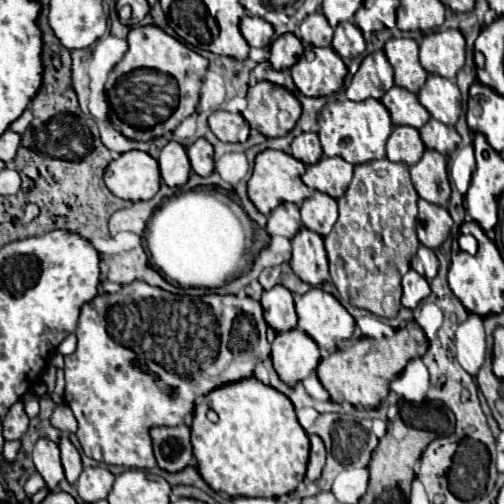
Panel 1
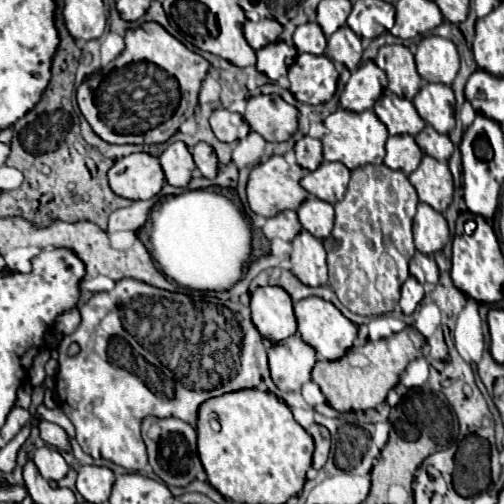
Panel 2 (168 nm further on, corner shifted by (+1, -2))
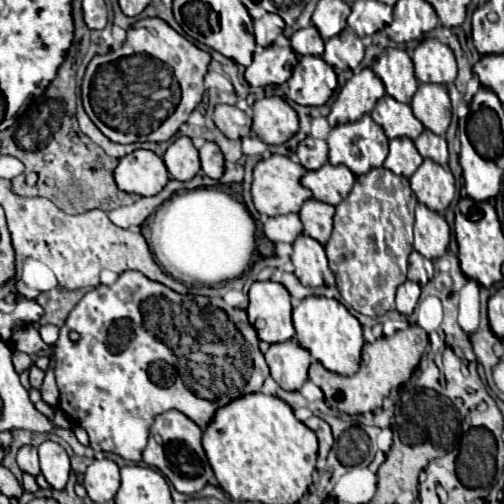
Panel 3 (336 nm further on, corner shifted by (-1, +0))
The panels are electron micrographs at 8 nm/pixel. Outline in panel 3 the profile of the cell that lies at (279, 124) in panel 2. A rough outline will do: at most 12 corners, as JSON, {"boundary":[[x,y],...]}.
{"boundary":[[280,96],[256,100],[252,130],[266,144],[298,132],[298,114]]}

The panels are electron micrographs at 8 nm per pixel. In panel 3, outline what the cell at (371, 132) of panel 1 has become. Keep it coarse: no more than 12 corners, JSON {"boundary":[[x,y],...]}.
{"boundary":[[368,114],[332,128],[330,164],[380,168],[388,138]]}

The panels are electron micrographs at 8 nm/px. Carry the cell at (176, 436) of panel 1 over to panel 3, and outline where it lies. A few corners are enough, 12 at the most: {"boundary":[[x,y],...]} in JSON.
{"boundary":[[178,410],[156,416],[142,462],[178,492],[214,482],[202,430]]}

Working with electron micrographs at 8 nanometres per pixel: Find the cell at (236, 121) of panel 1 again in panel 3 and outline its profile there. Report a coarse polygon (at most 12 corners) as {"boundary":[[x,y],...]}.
{"boundary":[[218,104],[212,118],[230,140],[251,132],[252,118],[236,106]]}

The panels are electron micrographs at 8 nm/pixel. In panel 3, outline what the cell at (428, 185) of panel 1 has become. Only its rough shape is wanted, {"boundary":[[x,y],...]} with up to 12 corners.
{"boundary":[[428,158],[412,174],[420,204],[442,214],[456,192],[452,172]]}

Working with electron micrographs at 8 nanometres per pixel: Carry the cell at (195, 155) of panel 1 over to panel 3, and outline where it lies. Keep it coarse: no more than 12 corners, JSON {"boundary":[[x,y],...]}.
{"boundary":[[214,142],[200,148],[202,170],[218,180],[224,174],[224,156]]}

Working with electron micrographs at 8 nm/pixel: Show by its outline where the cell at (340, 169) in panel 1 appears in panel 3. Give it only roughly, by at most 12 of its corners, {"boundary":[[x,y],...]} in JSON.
{"boundary":[[324,164],[302,186],[316,200],[338,206],[350,194],[354,174]]}

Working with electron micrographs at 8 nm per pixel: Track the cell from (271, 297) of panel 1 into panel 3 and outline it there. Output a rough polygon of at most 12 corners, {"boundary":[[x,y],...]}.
{"boundary":[[272,280],[254,282],[248,322],[260,340],[294,338],[290,294]]}

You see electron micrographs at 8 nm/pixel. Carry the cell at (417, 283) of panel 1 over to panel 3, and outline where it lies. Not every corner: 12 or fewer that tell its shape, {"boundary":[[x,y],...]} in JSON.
{"boundary":[[406,280],[396,290],[396,310],[410,316],[420,286]]}

